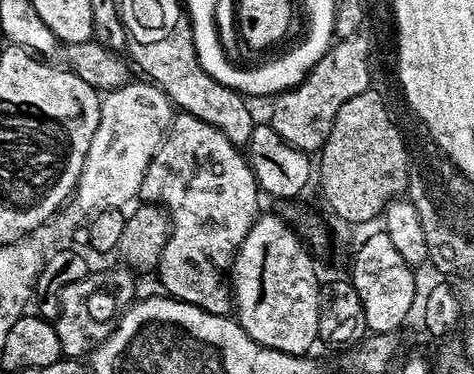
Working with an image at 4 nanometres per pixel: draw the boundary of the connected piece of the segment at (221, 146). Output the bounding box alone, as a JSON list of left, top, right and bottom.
[139,112,262,315]

